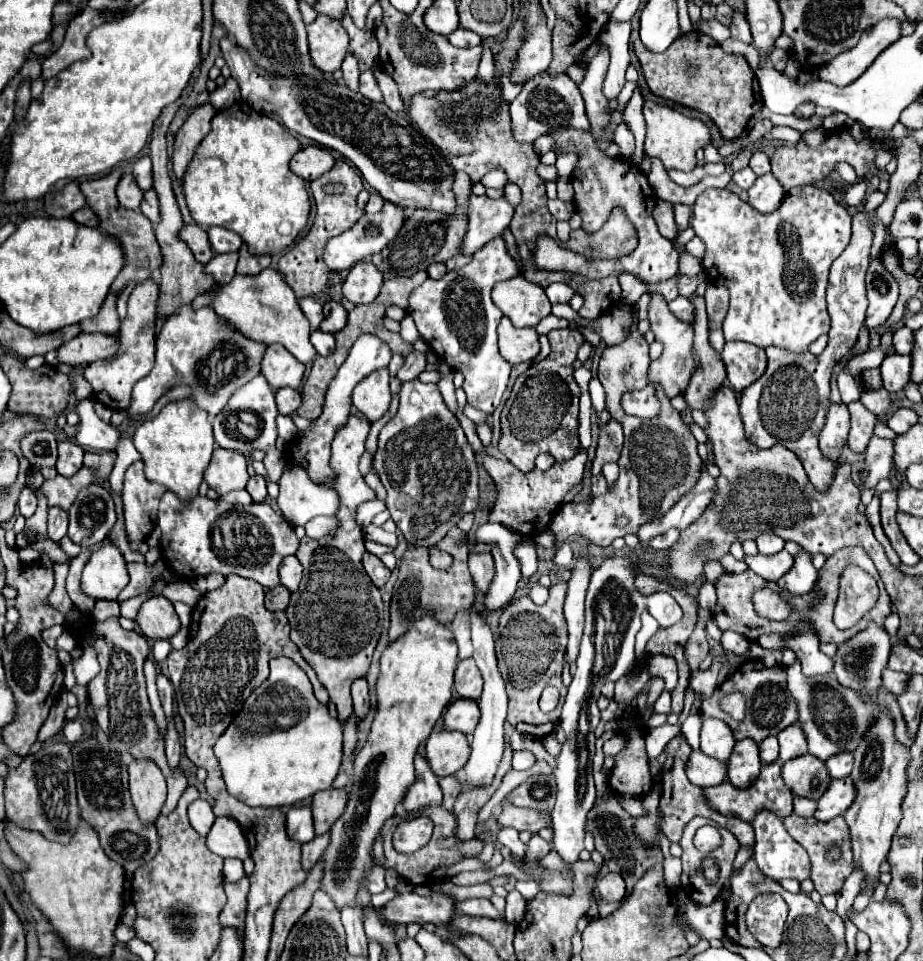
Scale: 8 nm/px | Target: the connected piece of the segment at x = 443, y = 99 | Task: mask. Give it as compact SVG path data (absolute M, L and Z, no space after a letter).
M517 16L513 20L513 24L509 26L505 40L501 40L501 50L495 54L495 60L493 60L495 62L495 74L493 74L493 80L489 84L485 84L483 78L477 76L469 84L461 86L455 92L425 90L423 94L415 94L415 98L411 98L409 118L421 130L421 134L425 138L429 138L435 148L439 148L443 152L445 160L455 170L467 172L471 176L471 180L479 182L483 178L483 174L487 170L491 170L491 166L495 166L495 164L501 166L507 172L509 182L515 182L523 192L523 200L517 206L515 216L513 216L513 220L509 224L509 228L511 228L511 232L515 236L519 258L521 258L523 278L527 278L529 282L539 284L541 288L547 288L551 282L569 284L585 300L583 310L579 310L579 314L583 318L587 318L587 320L593 320L593 318L599 318L601 314L609 312L619 302L621 286L619 286L619 280L615 276L607 276L607 280L587 280L587 278L577 276L577 274L545 272L545 270L537 270L533 266L533 248L535 248L537 234L547 232L551 238L557 240L557 232L555 232L557 220L547 210L545 180L537 174L537 166L541 164L539 154L535 152L533 144L515 142L515 136L511 134L509 106L505 106L505 110L501 108L501 98L503 98L501 80L511 78L511 70L515 66L517 50L525 42L525 32L527 32L525 18Z

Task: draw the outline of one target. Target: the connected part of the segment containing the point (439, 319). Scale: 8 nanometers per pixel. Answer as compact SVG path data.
M495 238L483 246L483 250L475 252L467 266L447 272L439 280L427 278L411 292L411 304L407 308L429 348L465 376L463 390L467 394L467 404L485 414L493 414L499 406L511 372L511 364L497 350L497 326L503 312L493 304L491 290L497 282L517 274L517 262L511 258L505 240Z

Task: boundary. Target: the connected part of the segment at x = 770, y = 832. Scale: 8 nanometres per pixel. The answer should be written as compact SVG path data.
M763 810L759 812L759 816L751 822L751 826L755 828L755 862L761 868L763 874L771 876L773 880L783 880L783 878L795 878L799 882L807 880L811 874L811 864L809 864L809 854L807 850L795 842L789 832L785 830L781 818L777 818L773 812Z

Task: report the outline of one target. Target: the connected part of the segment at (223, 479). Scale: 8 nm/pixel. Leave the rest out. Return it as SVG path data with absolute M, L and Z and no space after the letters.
M215 450L209 468L205 470L205 482L219 496L231 490L243 490L247 486L247 460L243 454L233 450Z

